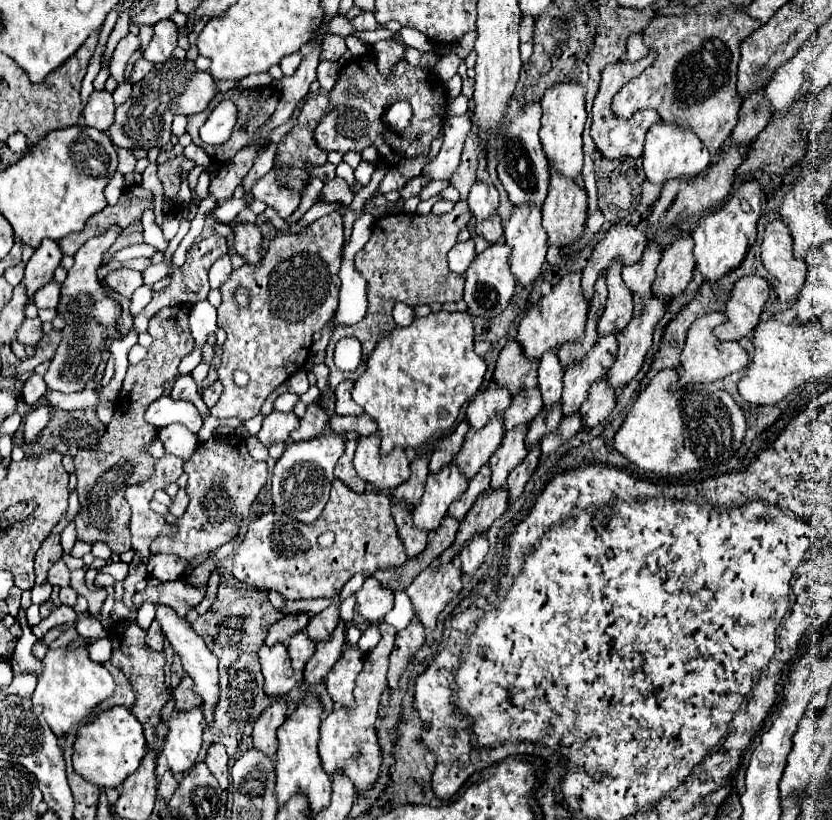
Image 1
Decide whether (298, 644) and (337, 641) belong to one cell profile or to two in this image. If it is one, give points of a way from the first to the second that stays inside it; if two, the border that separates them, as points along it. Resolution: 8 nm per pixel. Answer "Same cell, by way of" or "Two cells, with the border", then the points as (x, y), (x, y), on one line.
Two cells, with the border (301, 682), (302, 676), (304, 675), (305, 667), (307, 666), (309, 659), (313, 657), (314, 650), (316, 650), (316, 644)

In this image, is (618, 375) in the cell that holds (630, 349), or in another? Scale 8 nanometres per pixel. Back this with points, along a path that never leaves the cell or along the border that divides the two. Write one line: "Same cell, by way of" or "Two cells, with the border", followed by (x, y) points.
Same cell, by way of (624, 369)

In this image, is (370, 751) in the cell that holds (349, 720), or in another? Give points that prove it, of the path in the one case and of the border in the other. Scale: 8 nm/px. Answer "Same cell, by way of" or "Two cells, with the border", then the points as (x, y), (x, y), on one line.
Same cell, by way of (355, 737)

